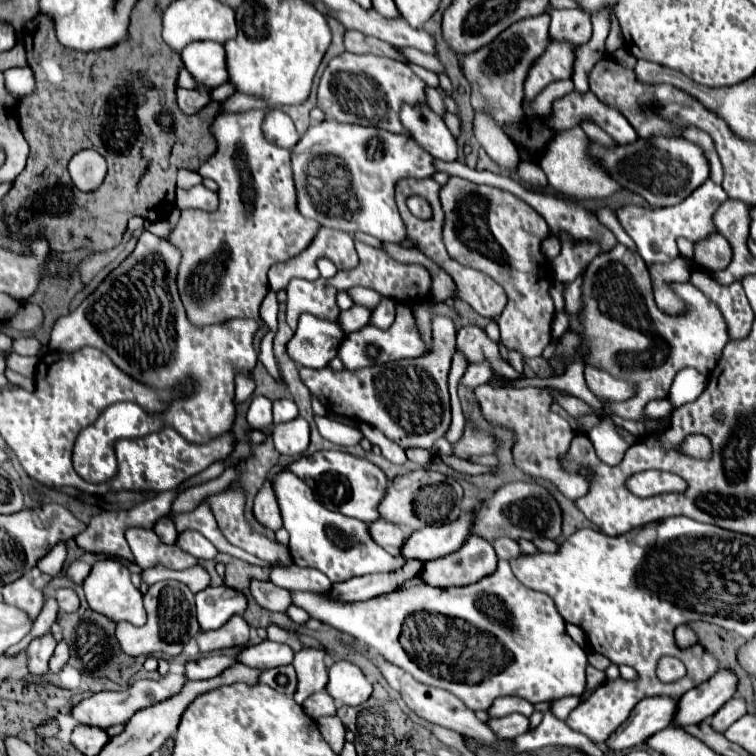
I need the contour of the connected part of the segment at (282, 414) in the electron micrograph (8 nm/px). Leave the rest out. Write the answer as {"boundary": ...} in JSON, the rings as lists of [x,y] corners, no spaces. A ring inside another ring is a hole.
{"boundary":[[[277,399],[273,401],[273,417],[275,421],[289,421],[295,419],[297,413],[297,405],[293,399]]]}

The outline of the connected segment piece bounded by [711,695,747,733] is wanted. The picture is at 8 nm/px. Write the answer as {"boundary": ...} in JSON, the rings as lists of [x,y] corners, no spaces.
{"boundary":[[[735,695],[733,699],[729,699],[713,717],[711,717],[711,727],[717,733],[723,733],[729,725],[733,725],[739,717],[743,717],[747,713],[747,703],[743,697]]]}

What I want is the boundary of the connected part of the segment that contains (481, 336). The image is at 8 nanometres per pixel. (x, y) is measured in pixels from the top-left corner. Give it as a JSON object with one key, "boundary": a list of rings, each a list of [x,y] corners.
{"boundary":[[[468,325],[462,327],[456,334],[456,349],[461,349],[471,363],[479,363],[481,359],[489,359],[493,367],[497,367],[497,375],[507,379],[521,379],[523,373],[517,373],[507,361],[499,355],[499,345],[487,337],[481,327]]]}

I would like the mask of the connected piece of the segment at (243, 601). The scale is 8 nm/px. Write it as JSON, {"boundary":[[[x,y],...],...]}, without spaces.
{"boundary":[[[207,587],[197,593],[197,619],[201,631],[217,629],[225,625],[233,615],[241,615],[247,609],[247,597],[241,591],[221,587]]]}

